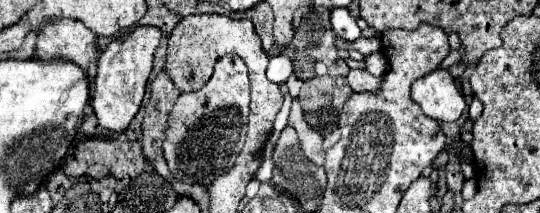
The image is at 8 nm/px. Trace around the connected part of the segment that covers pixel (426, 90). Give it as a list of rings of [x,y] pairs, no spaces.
[[[434,70],[412,84],[412,100],[438,122],[456,122],[466,108],[460,86],[448,70]]]

